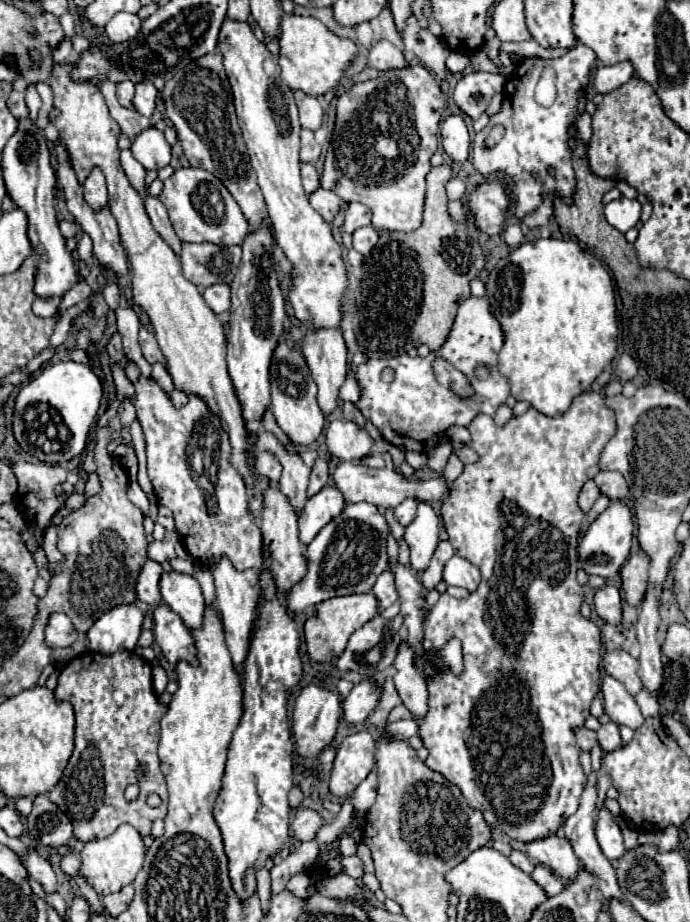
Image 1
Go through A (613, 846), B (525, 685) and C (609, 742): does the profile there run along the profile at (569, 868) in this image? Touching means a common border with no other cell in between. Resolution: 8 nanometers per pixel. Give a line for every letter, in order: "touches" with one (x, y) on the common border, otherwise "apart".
A: apart
B: touches (541, 838)
C: apart

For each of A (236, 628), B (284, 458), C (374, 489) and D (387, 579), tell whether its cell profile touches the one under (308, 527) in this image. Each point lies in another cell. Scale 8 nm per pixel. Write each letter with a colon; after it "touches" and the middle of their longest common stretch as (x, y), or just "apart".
A: apart
B: touches (303, 504)
C: touches (338, 492)
D: apart

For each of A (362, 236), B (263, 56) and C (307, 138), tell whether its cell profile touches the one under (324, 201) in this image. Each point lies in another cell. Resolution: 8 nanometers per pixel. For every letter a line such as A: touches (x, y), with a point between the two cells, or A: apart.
A: apart
B: touches (317, 211)
C: apart

